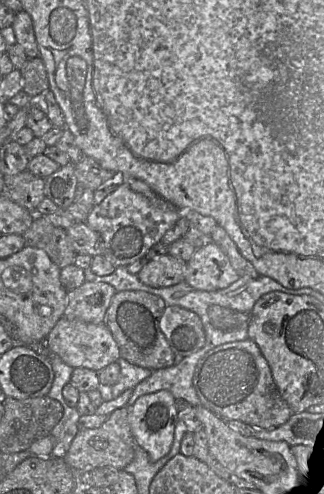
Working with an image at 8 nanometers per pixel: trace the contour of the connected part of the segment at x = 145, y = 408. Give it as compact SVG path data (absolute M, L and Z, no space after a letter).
M167 390L139 397L130 407L129 423L134 440L156 462L173 445L178 413L176 399Z

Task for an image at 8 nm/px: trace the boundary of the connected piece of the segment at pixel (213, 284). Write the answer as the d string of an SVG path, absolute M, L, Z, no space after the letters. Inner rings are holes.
M212 240L196 249L187 262L185 282L200 291L217 291L238 281L239 274L223 250Z

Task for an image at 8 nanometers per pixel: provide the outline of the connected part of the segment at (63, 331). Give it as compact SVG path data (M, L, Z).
M62 316L45 339L45 344L48 355L59 356L73 369L88 368L99 372L120 358L119 347L105 323L92 324Z

